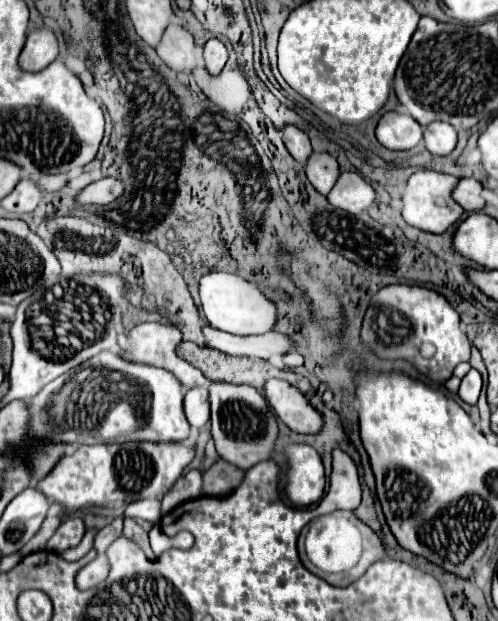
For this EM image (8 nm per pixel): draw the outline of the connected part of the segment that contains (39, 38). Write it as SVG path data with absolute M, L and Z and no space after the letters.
M50 29L32 31L20 53L18 65L24 71L42 71L58 57L58 41Z

